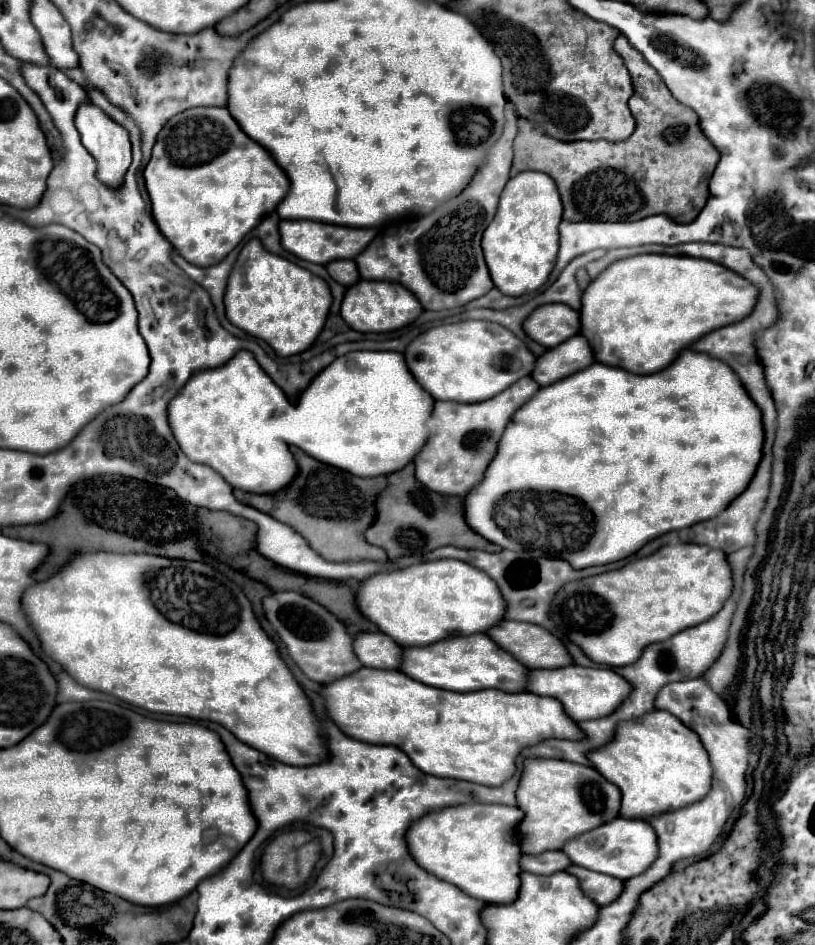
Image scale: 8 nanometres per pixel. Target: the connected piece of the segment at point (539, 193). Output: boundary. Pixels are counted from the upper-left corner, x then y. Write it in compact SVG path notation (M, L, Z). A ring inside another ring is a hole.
M521 172L507 182L497 214L481 240L491 280L501 294L523 296L539 290L547 282L559 252L561 216L561 198L553 178L547 174Z

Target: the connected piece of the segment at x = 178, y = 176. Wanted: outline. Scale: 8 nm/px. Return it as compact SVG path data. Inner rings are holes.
M213 106L189 108L163 126L145 168L145 186L153 206L153 220L161 234L195 266L215 266L221 262L289 194L289 178L273 156L241 130L227 108Z

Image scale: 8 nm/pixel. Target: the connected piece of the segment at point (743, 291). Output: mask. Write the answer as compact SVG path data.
M641 254L613 262L583 292L581 332L589 338L595 358L601 364L619 366L633 374L655 374L671 366L681 350L689 348L709 332L745 320L757 306L759 288L741 274L721 266L723 272L719 266L721 264L711 260L665 254Z

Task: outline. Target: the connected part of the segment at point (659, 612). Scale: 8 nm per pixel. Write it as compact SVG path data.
M669 544L655 554L629 562L621 570L565 584L555 602L551 602L551 618L557 630L575 642L593 662L607 666L629 666L637 662L641 652L655 642L665 642L673 634L697 626L713 618L733 592L733 572L723 550L703 544Z

